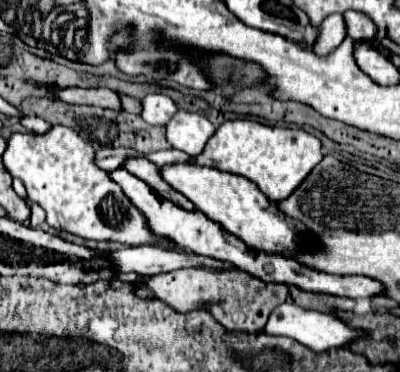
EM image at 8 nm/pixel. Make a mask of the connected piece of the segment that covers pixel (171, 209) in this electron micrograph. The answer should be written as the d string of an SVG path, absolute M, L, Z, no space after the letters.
M116 169L110 173L110 179L116 181L122 191L126 193L126 197L144 213L144 217L148 219L148 225L154 233L158 233L160 237L168 237L170 241L174 241L178 247L182 249L190 249L198 255L206 255L206 257L214 257L220 261L230 261L234 265L238 265L240 271L246 271L266 283L286 283L286 285L296 285L304 291L316 291L316 293L328 293L328 295L336 295L336 297L350 297L350 299L358 299L358 297L378 297L384 295L384 285L376 279L370 277L362 277L362 275L330 275L330 273L322 273L316 271L308 265L302 265L294 259L288 257L280 257L274 253L262 253L262 251L254 251L248 245L244 245L242 241L238 241L238 237L232 237L230 233L226 233L220 225L216 225L214 221L210 221L208 217L202 217L202 213L198 211L184 211L178 205L174 205L172 201L158 197L158 193L154 193L154 189L150 189L144 181L140 181L138 177L126 173L126 169Z

